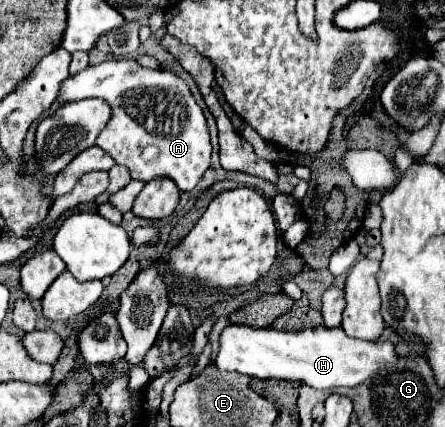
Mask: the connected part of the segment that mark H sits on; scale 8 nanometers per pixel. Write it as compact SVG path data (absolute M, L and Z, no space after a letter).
M229 325L221 333L221 349L215 359L219 371L237 371L257 379L285 379L299 381L313 389L357 387L373 377L379 369L397 363L395 347L389 341L361 341L347 337L341 327L329 329L325 325L303 331L253 329L245 325Z

